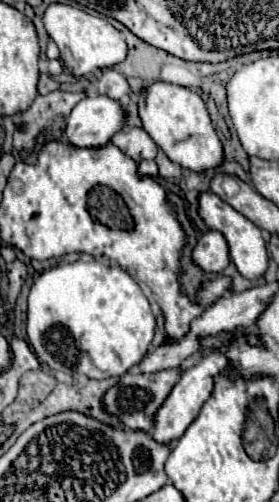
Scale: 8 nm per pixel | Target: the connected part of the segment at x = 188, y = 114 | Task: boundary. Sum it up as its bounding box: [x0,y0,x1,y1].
[138,81,224,173]

